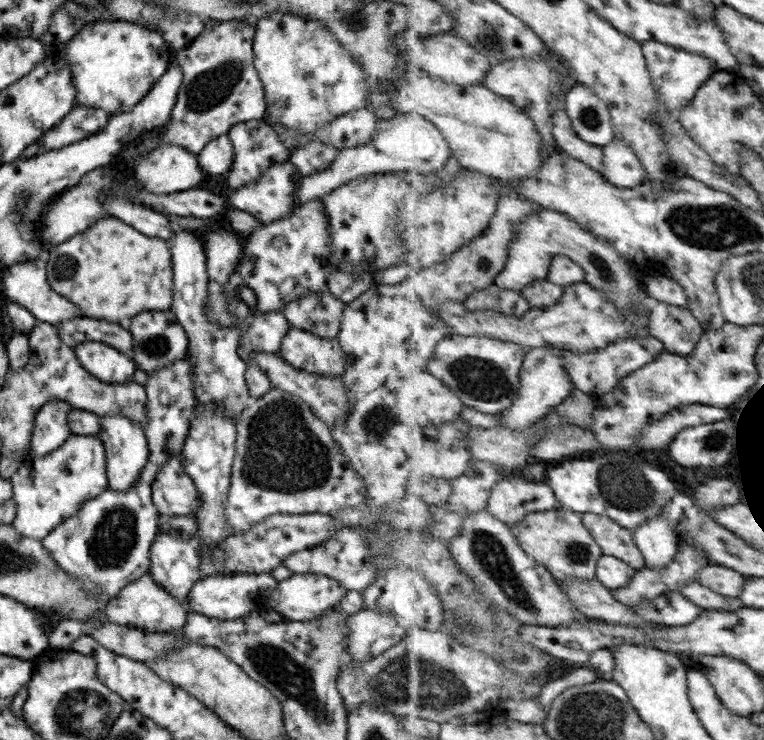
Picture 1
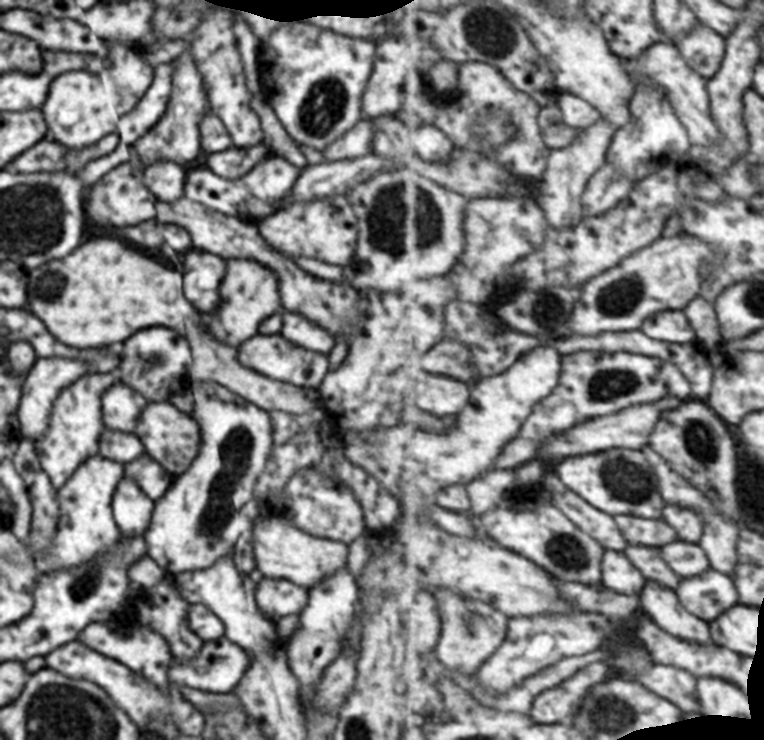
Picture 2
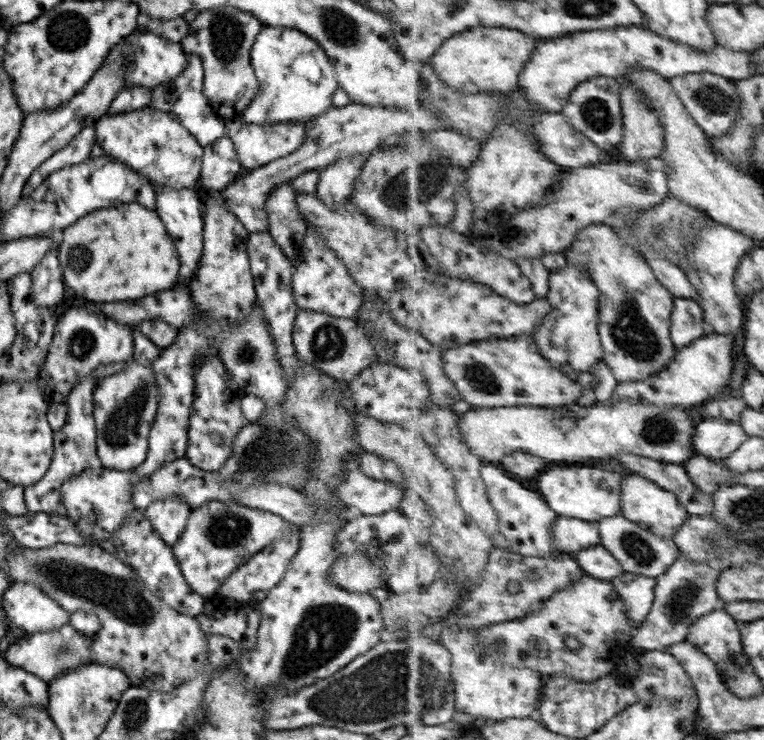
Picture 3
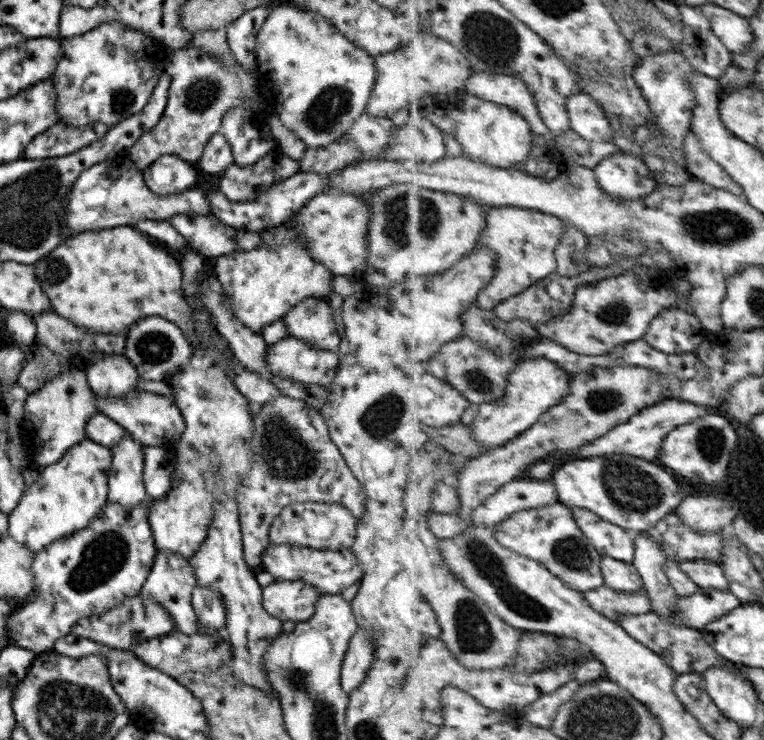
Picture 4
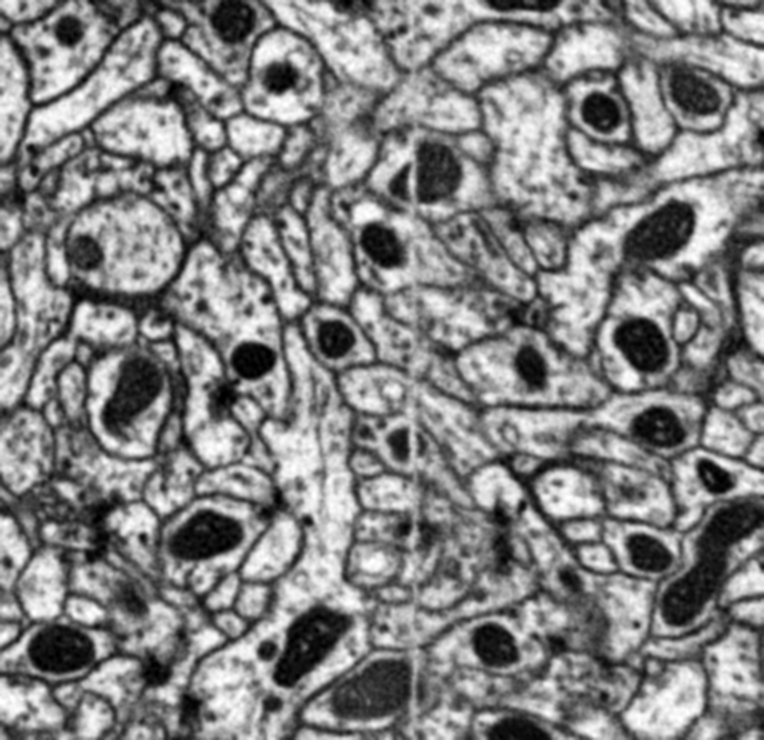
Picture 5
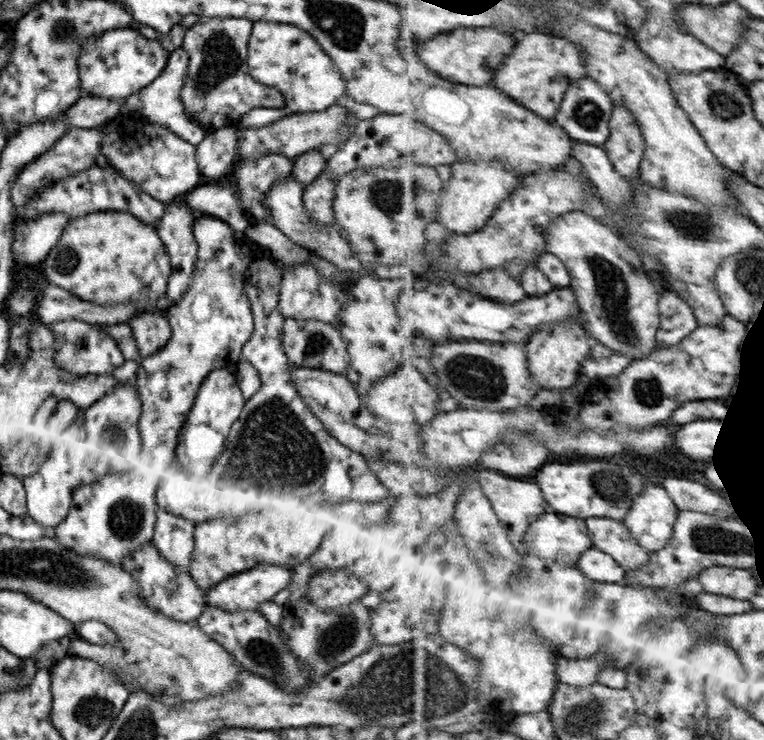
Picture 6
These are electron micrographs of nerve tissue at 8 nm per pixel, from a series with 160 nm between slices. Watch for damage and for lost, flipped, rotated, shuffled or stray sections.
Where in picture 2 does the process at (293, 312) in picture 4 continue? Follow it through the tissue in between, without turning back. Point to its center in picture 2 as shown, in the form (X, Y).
(297, 330)

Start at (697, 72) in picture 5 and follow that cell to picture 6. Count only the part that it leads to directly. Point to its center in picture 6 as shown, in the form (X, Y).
(721, 110)

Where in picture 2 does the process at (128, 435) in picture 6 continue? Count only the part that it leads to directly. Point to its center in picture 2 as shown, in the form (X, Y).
(132, 510)

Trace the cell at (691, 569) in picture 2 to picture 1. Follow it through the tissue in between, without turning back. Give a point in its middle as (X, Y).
(728, 582)

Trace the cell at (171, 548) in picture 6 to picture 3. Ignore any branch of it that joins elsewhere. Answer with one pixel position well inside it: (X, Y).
(168, 517)

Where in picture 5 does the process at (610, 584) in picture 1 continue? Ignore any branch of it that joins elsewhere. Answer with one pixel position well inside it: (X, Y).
(597, 556)

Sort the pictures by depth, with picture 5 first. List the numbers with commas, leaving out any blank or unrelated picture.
5, 3, 6, 1, 4, 2

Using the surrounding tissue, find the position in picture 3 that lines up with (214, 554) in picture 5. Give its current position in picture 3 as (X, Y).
(214, 554)

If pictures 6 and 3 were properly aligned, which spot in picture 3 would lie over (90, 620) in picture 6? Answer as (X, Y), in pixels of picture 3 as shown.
(84, 618)

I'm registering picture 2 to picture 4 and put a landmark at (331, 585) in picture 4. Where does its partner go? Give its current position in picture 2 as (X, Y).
(328, 577)

